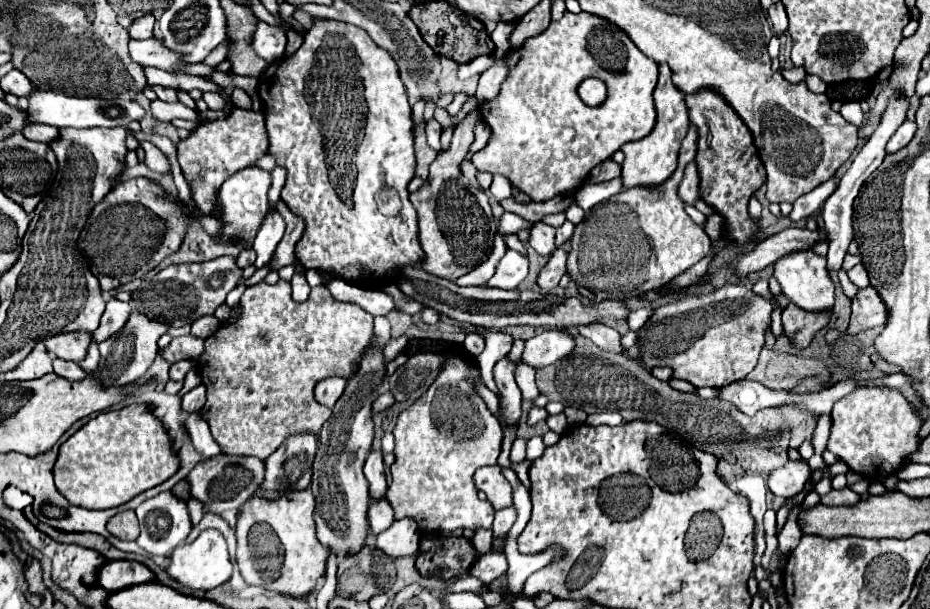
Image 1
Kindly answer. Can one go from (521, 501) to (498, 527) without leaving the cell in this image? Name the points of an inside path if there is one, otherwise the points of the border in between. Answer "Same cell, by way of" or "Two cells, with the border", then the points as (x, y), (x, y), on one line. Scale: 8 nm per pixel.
Two cells, with the border (505, 542), (504, 538), (508, 535), (513, 524), (515, 524), (515, 520), (517, 520), (517, 510), (512, 505)

